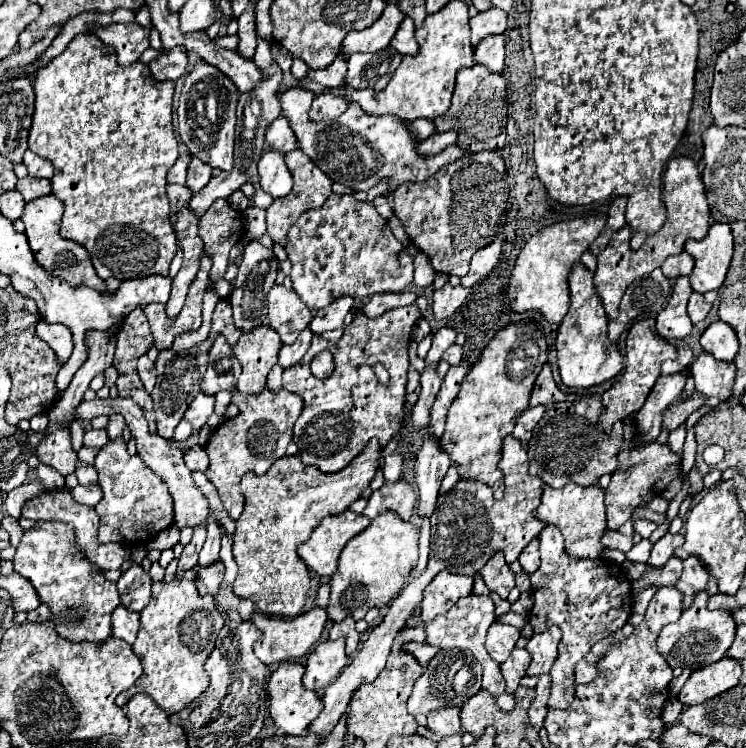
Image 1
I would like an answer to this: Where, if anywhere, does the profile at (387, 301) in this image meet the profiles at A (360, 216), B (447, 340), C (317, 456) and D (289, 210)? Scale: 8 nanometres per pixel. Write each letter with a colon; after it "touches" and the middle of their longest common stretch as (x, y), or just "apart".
A: touches (387, 292)
B: apart
C: touches (385, 312)
D: apart

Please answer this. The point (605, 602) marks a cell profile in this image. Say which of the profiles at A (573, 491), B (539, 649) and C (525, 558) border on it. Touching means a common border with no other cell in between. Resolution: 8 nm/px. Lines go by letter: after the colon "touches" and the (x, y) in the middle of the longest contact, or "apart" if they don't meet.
A: touches (565, 548)
B: touches (559, 642)
C: touches (539, 557)

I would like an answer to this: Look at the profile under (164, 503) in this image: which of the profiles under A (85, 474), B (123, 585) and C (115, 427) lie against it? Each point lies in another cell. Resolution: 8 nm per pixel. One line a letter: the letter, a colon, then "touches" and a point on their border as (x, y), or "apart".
A: touches (97, 473)
B: apart
C: touches (118, 438)

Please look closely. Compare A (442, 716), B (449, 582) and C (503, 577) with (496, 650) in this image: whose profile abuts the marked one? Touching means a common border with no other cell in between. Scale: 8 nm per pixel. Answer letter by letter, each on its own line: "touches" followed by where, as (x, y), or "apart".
A: apart
B: apart
C: apart

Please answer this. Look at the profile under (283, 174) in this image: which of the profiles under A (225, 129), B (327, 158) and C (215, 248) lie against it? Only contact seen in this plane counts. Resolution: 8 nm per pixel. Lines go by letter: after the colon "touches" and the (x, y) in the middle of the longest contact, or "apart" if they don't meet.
A: apart
B: apart
C: apart

